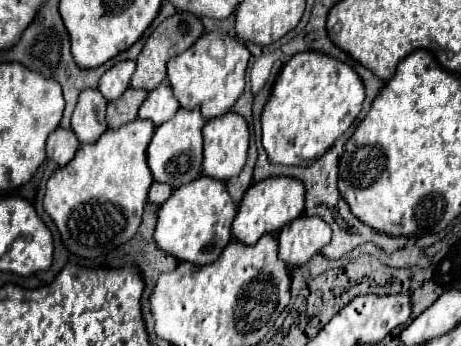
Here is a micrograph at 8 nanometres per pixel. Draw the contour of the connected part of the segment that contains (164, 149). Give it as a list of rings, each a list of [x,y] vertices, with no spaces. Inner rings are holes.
[[[178,109],[176,115],[162,123],[150,145],[148,145],[148,165],[156,181],[170,183],[172,187],[180,187],[190,183],[202,173],[202,127],[204,127],[204,117],[200,115],[200,109]]]

